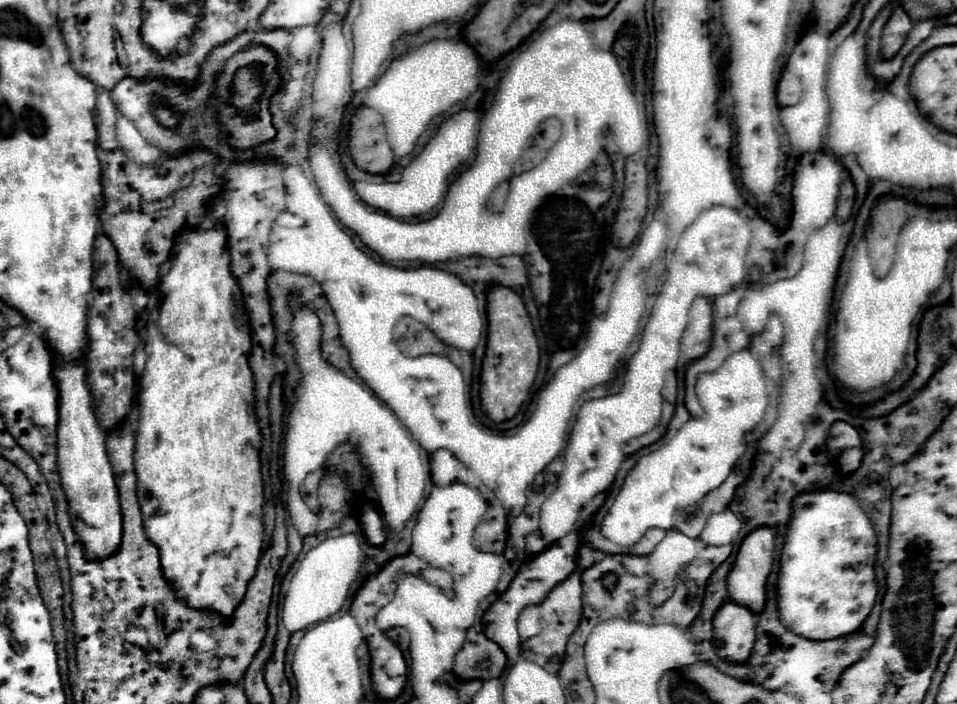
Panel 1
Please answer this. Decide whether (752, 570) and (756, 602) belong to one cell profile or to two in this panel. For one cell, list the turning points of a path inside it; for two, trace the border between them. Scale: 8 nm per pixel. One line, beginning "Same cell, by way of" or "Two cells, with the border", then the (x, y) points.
Same cell, by way of (752, 586)

